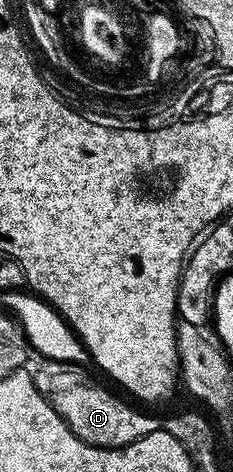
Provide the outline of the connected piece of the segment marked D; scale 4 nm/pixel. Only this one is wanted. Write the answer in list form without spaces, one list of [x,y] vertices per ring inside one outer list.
[[[32,356],[26,363],[26,369],[34,380],[34,388],[38,388],[40,395],[55,408],[64,423],[86,444],[117,450],[126,444],[134,444],[134,440],[152,434],[158,428],[158,422],[150,415],[127,406],[122,399],[115,398],[106,387],[87,382],[84,379],[84,370],[79,365]]]

